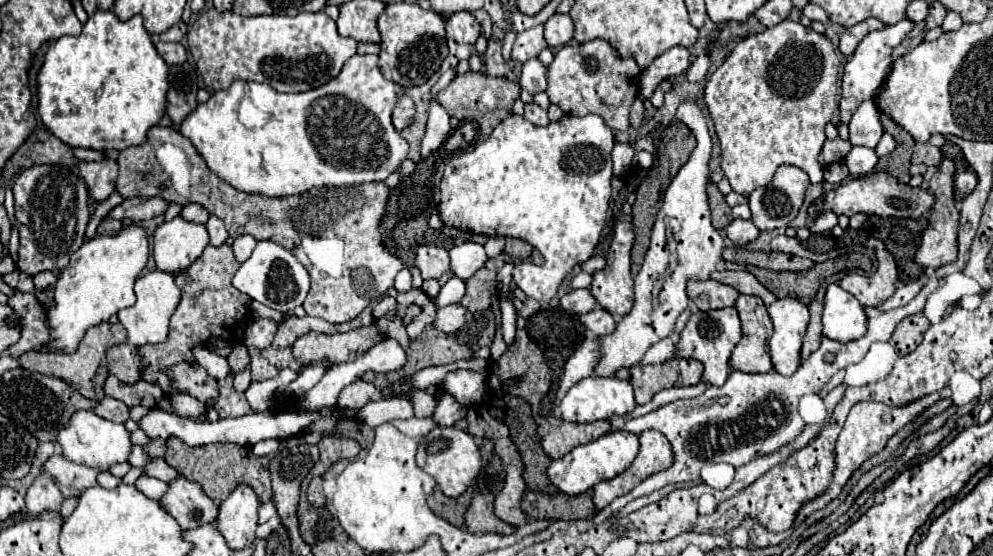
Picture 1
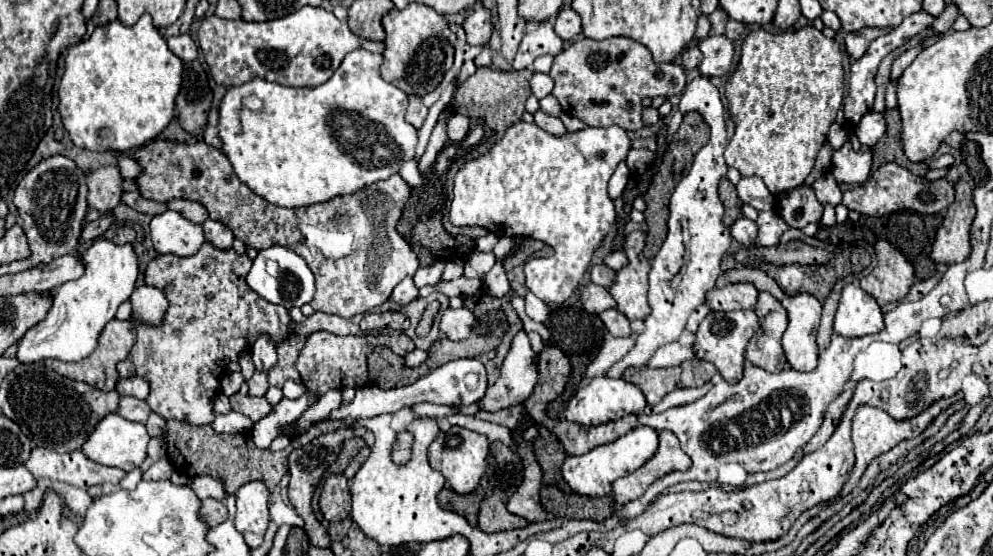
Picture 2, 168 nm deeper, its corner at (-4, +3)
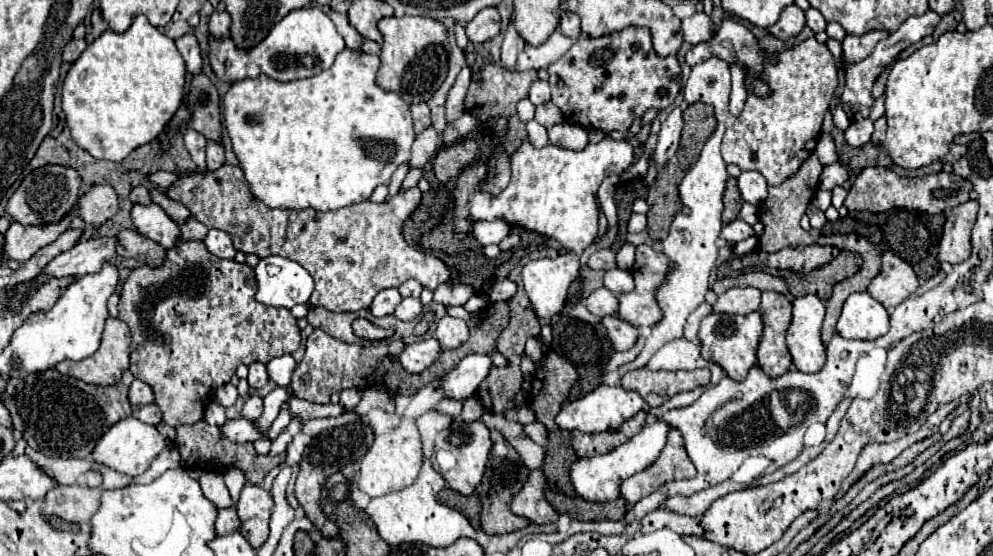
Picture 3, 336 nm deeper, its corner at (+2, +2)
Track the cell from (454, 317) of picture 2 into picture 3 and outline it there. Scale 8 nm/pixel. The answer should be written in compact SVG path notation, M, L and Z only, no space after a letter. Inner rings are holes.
M445 315L445 317L437 323L435 337L439 339L439 343L441 343L443 349L457 349L457 347L461 347L461 345L467 341L467 337L469 337L469 327L467 327L467 323L465 323L463 319Z

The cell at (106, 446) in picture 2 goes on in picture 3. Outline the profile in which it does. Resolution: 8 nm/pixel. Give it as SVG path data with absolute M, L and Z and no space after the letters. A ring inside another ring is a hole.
M127 417L119 423L115 423L95 445L93 449L93 459L101 465L107 465L119 473L137 477L141 473L145 473L151 465L151 461L165 449L165 441L159 435L157 427L141 423L137 417Z

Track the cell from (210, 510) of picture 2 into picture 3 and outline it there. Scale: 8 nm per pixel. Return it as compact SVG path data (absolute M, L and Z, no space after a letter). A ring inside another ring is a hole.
M219 509L215 527L217 527L217 535L229 535L229 533L241 531L241 519L235 509Z

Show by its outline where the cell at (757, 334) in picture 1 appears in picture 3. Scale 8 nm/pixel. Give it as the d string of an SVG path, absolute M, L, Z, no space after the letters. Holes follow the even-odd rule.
M765 291L761 297L759 313L763 317L763 339L757 349L757 365L769 377L781 377L793 365L785 343L785 333L791 325L791 309L789 295Z

